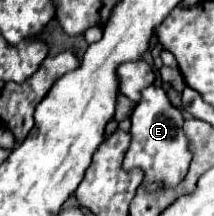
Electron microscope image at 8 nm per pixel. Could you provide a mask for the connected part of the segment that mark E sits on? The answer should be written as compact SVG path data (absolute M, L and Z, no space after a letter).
M148 86L146 90L142 90L142 100L134 108L130 120L132 120L132 128L130 128L132 142L124 156L122 168L126 172L140 168L144 172L142 188L148 188L154 182L160 182L164 188L178 186L178 182L182 182L182 178L186 176L186 170L192 158L190 140L182 130L182 124L184 124L182 110L170 102L168 94L162 88Z

